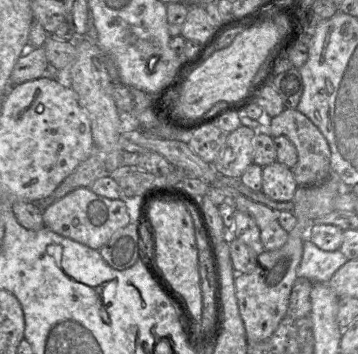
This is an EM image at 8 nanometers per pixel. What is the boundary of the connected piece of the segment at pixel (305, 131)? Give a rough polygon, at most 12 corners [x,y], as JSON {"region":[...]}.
{"region":[[298,109],[271,120],[270,134],[295,146],[298,186],[332,176],[330,146]]}

